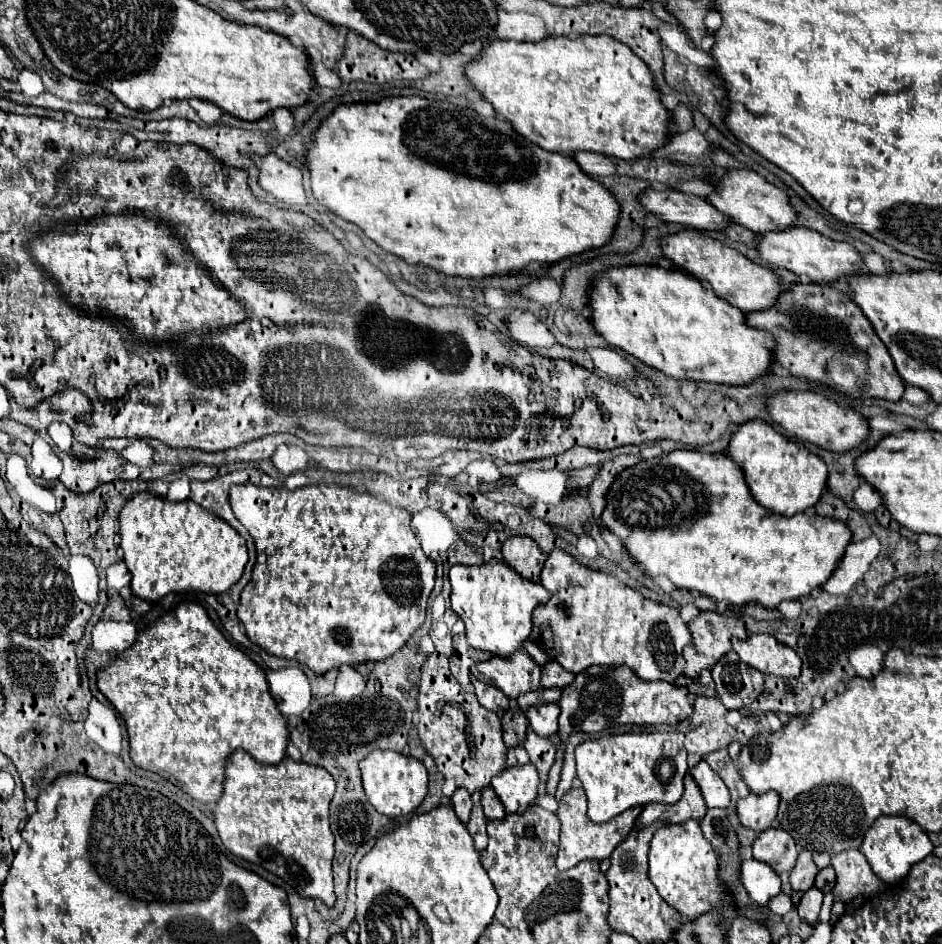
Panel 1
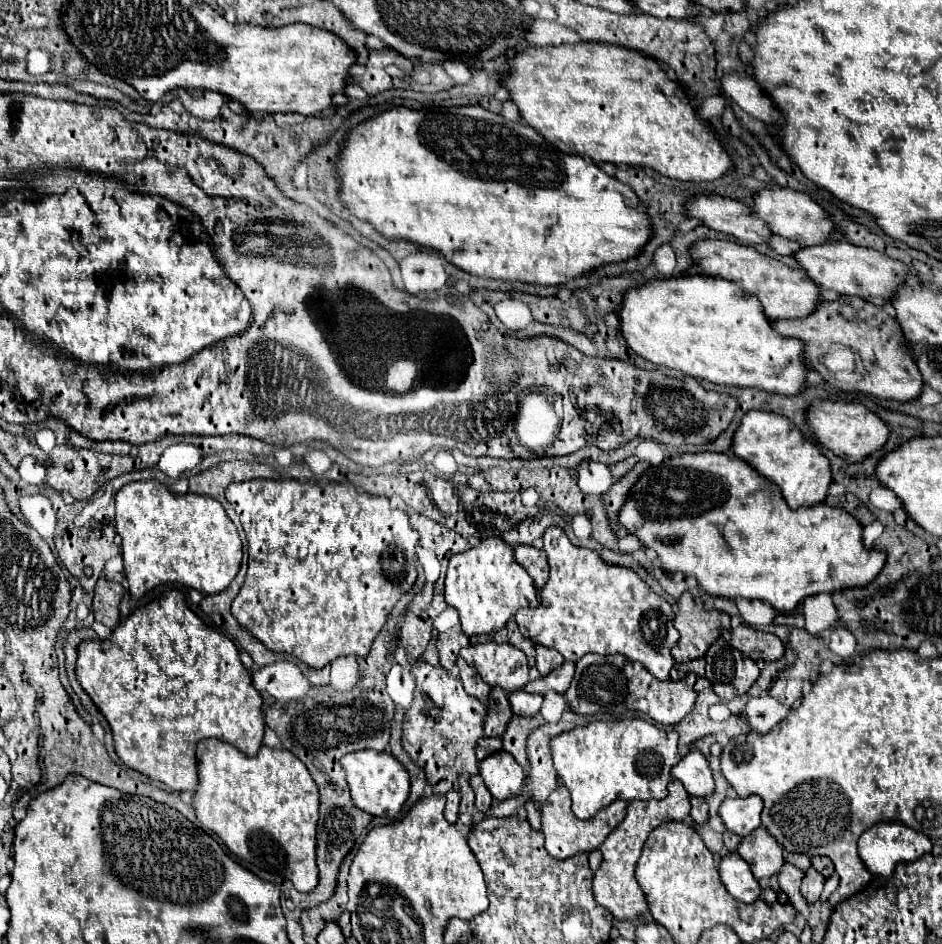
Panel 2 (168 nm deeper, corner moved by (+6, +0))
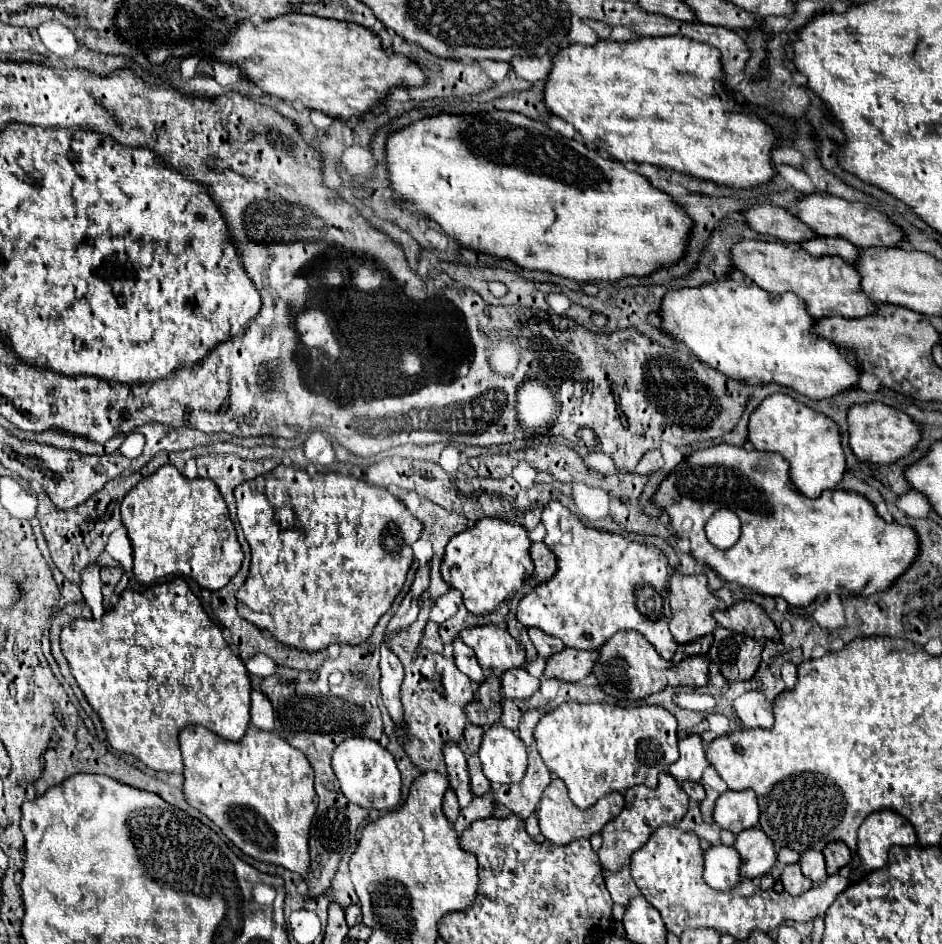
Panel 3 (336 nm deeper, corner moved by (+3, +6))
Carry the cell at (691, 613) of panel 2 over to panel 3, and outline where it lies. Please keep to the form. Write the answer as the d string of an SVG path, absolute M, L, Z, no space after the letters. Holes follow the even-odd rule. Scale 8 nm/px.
M674 572L668 578L668 596L670 596L670 608L672 608L672 620L670 620L670 632L676 638L678 644L688 644L700 636L712 634L718 626L712 612L714 610L726 610L726 604L716 598L708 586L708 580L704 574L692 574L684 576L680 572Z

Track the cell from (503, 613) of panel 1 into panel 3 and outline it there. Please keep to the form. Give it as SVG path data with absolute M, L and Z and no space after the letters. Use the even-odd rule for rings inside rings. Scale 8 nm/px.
M480 518L472 528L458 532L446 546L440 572L446 584L460 590L464 604L472 614L490 614L502 600L510 598L524 586L524 578L532 574L530 538L524 526L500 518Z

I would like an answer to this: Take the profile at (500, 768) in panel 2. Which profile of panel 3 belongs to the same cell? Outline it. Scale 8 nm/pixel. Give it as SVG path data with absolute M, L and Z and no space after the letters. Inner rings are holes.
M500 722L484 728L484 740L480 744L478 758L482 762L486 778L492 784L514 784L514 782L520 782L524 778L526 764L528 764L524 742L510 728L504 728Z

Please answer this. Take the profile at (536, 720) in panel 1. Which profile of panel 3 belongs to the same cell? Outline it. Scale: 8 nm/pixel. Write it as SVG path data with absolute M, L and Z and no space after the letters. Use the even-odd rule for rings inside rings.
M512 668L504 672L504 676L500 676L500 684L506 698L518 698L518 700L530 698L540 688L540 680L530 676L524 668Z

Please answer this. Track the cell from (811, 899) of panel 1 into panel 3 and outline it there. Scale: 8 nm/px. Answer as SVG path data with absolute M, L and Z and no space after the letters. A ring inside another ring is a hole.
M816 850L804 852L800 856L800 868L802 868L802 874L808 876L812 882L820 882L826 878L826 862L822 852L816 852Z

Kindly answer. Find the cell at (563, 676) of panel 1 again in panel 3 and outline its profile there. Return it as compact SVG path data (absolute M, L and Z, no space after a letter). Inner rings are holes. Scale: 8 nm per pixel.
M528 628L528 636L530 636L534 648L538 650L538 654L544 658L550 658L552 654L564 650L564 644L560 640L556 640L554 636L548 636L546 632L540 632L538 628Z

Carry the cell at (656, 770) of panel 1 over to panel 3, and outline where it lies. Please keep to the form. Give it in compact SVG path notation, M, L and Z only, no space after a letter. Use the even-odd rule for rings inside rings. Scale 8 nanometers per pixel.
M568 702L552 712L544 714L534 728L534 740L538 752L560 780L564 780L570 800L578 808L590 808L598 798L612 790L626 790L636 784L656 788L658 774L664 772L672 762L678 760L678 738L676 738L676 718L662 706L638 706L638 708L620 708L612 704L576 704Z

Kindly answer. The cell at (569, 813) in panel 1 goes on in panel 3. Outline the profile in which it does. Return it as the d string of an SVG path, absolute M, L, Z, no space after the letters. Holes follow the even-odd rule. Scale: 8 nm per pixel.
M554 778L548 788L544 790L544 796L540 796L540 804L538 804L538 822L540 822L540 830L542 834L546 836L546 840L554 842L554 844L568 844L572 840L578 840L578 838L590 838L592 834L598 834L604 824L608 820L612 820L614 816L618 816L624 808L624 796L620 792L610 792L608 796L602 796L592 808L586 808L586 810L580 810L572 804L572 800L568 798L568 792L566 792L566 786L560 778Z

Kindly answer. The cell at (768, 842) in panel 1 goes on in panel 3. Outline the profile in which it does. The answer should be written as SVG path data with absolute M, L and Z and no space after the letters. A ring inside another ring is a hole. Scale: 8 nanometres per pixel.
M750 828L740 832L736 836L734 848L738 850L742 860L740 864L742 878L750 878L750 880L762 878L776 864L774 844L760 828Z

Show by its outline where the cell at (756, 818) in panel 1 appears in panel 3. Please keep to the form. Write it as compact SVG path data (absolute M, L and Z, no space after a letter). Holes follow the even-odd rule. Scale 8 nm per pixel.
M726 790L720 794L714 806L714 822L720 824L720 828L730 830L732 834L738 834L746 828L752 828L758 824L758 802L756 794L752 790Z

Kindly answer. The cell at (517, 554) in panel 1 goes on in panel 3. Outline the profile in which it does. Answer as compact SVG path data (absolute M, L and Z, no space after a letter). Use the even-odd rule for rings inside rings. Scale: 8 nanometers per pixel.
M534 542L530 552L532 552L532 560L534 560L534 572L528 578L528 586L538 586L556 572L556 560L544 542Z

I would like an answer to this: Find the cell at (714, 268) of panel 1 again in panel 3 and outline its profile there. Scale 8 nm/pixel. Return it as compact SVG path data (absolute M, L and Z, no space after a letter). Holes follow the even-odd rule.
M742 240L732 248L734 268L748 274L760 288L784 294L794 292L800 296L808 312L816 318L824 316L844 316L860 318L876 314L878 304L864 296L860 286L860 274L854 264L844 262L840 256L812 256L804 248L792 248L782 242L760 242L760 240Z

